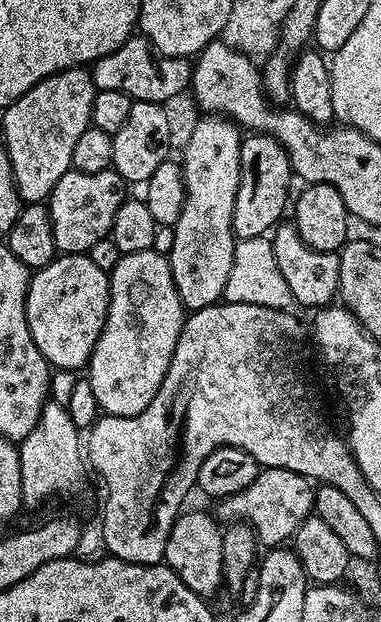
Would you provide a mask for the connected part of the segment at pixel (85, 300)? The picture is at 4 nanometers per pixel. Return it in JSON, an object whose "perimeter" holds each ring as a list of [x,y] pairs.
{"perimeter":[[[62,253],[30,276],[29,290],[25,293],[25,318],[31,331],[35,347],[45,356],[54,370],[77,369],[88,366],[101,329],[105,326],[105,316],[109,310],[109,273],[95,267],[88,255],[83,253]]]}

